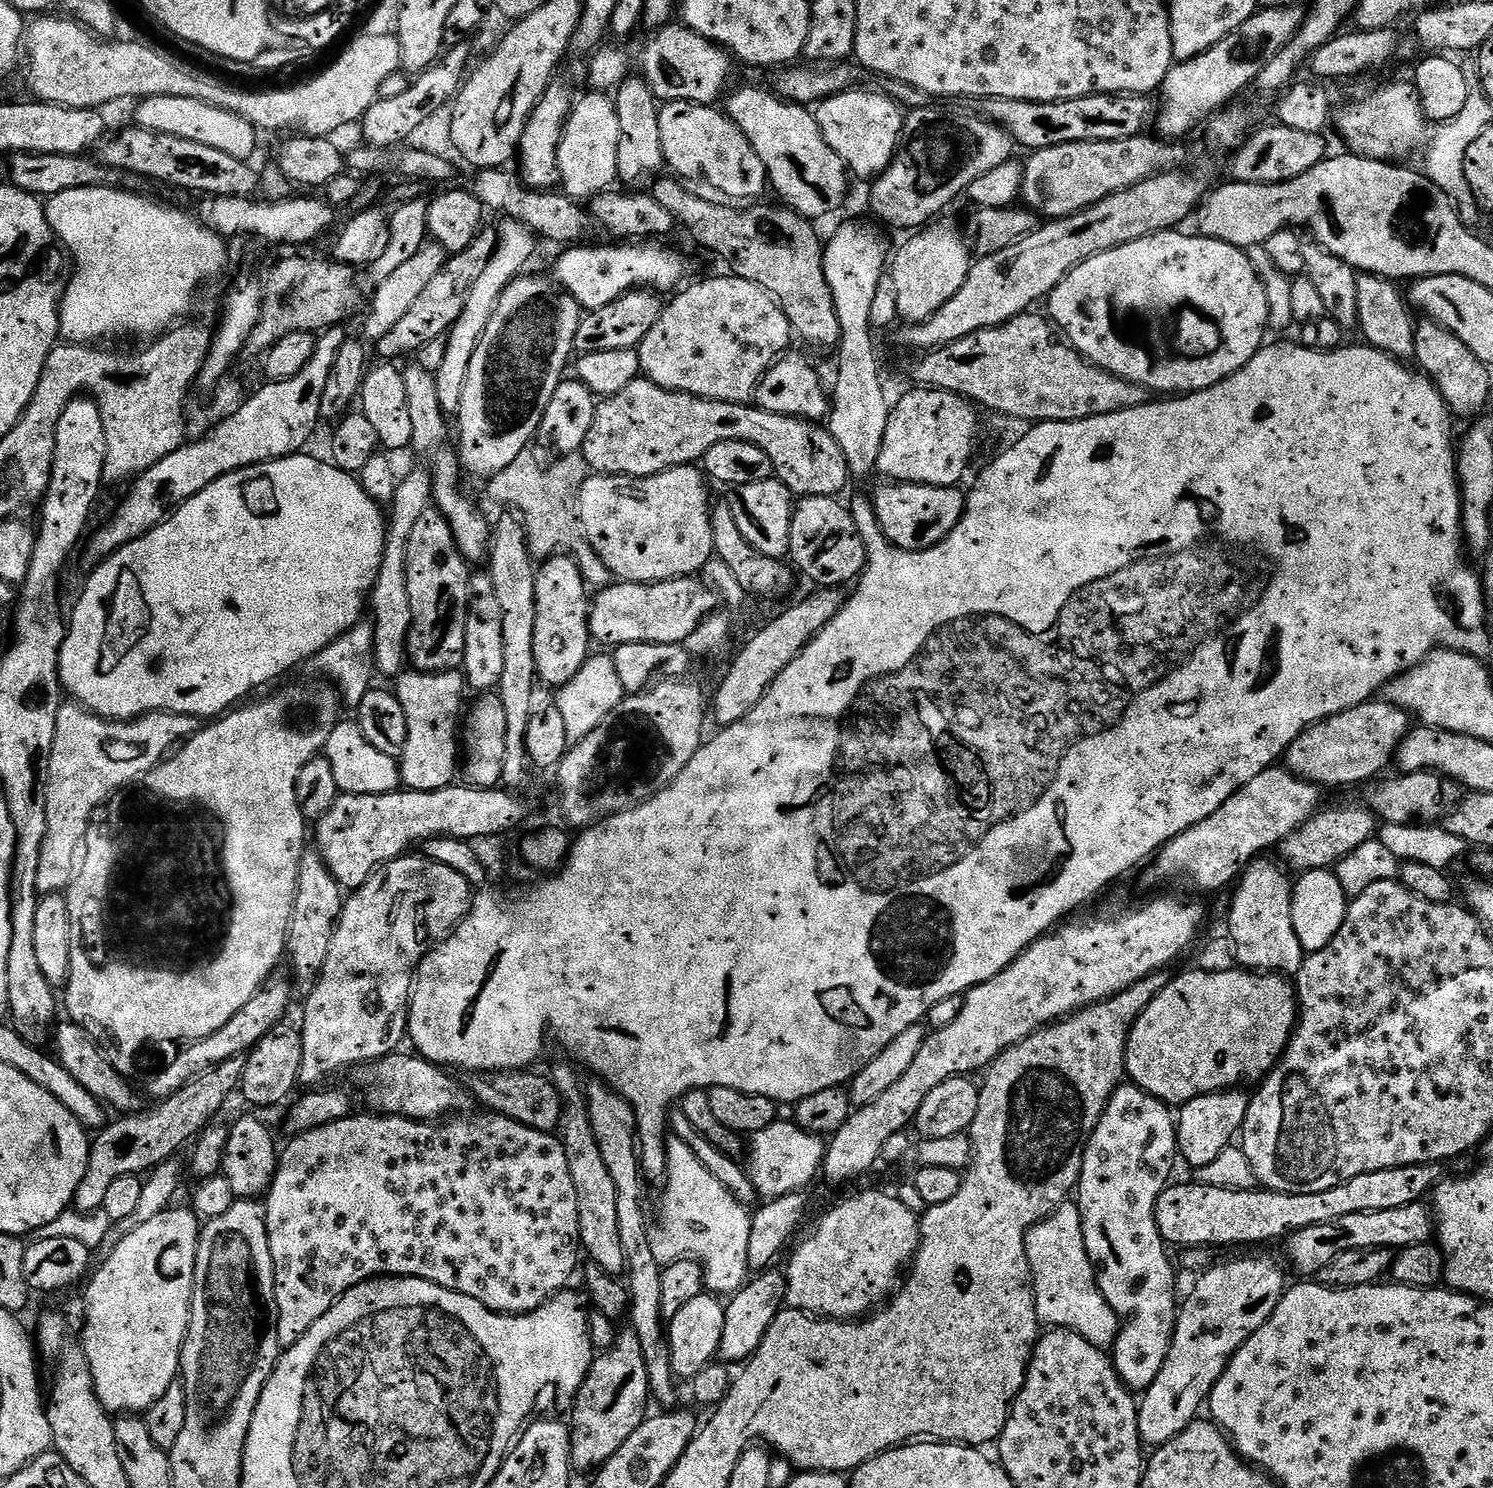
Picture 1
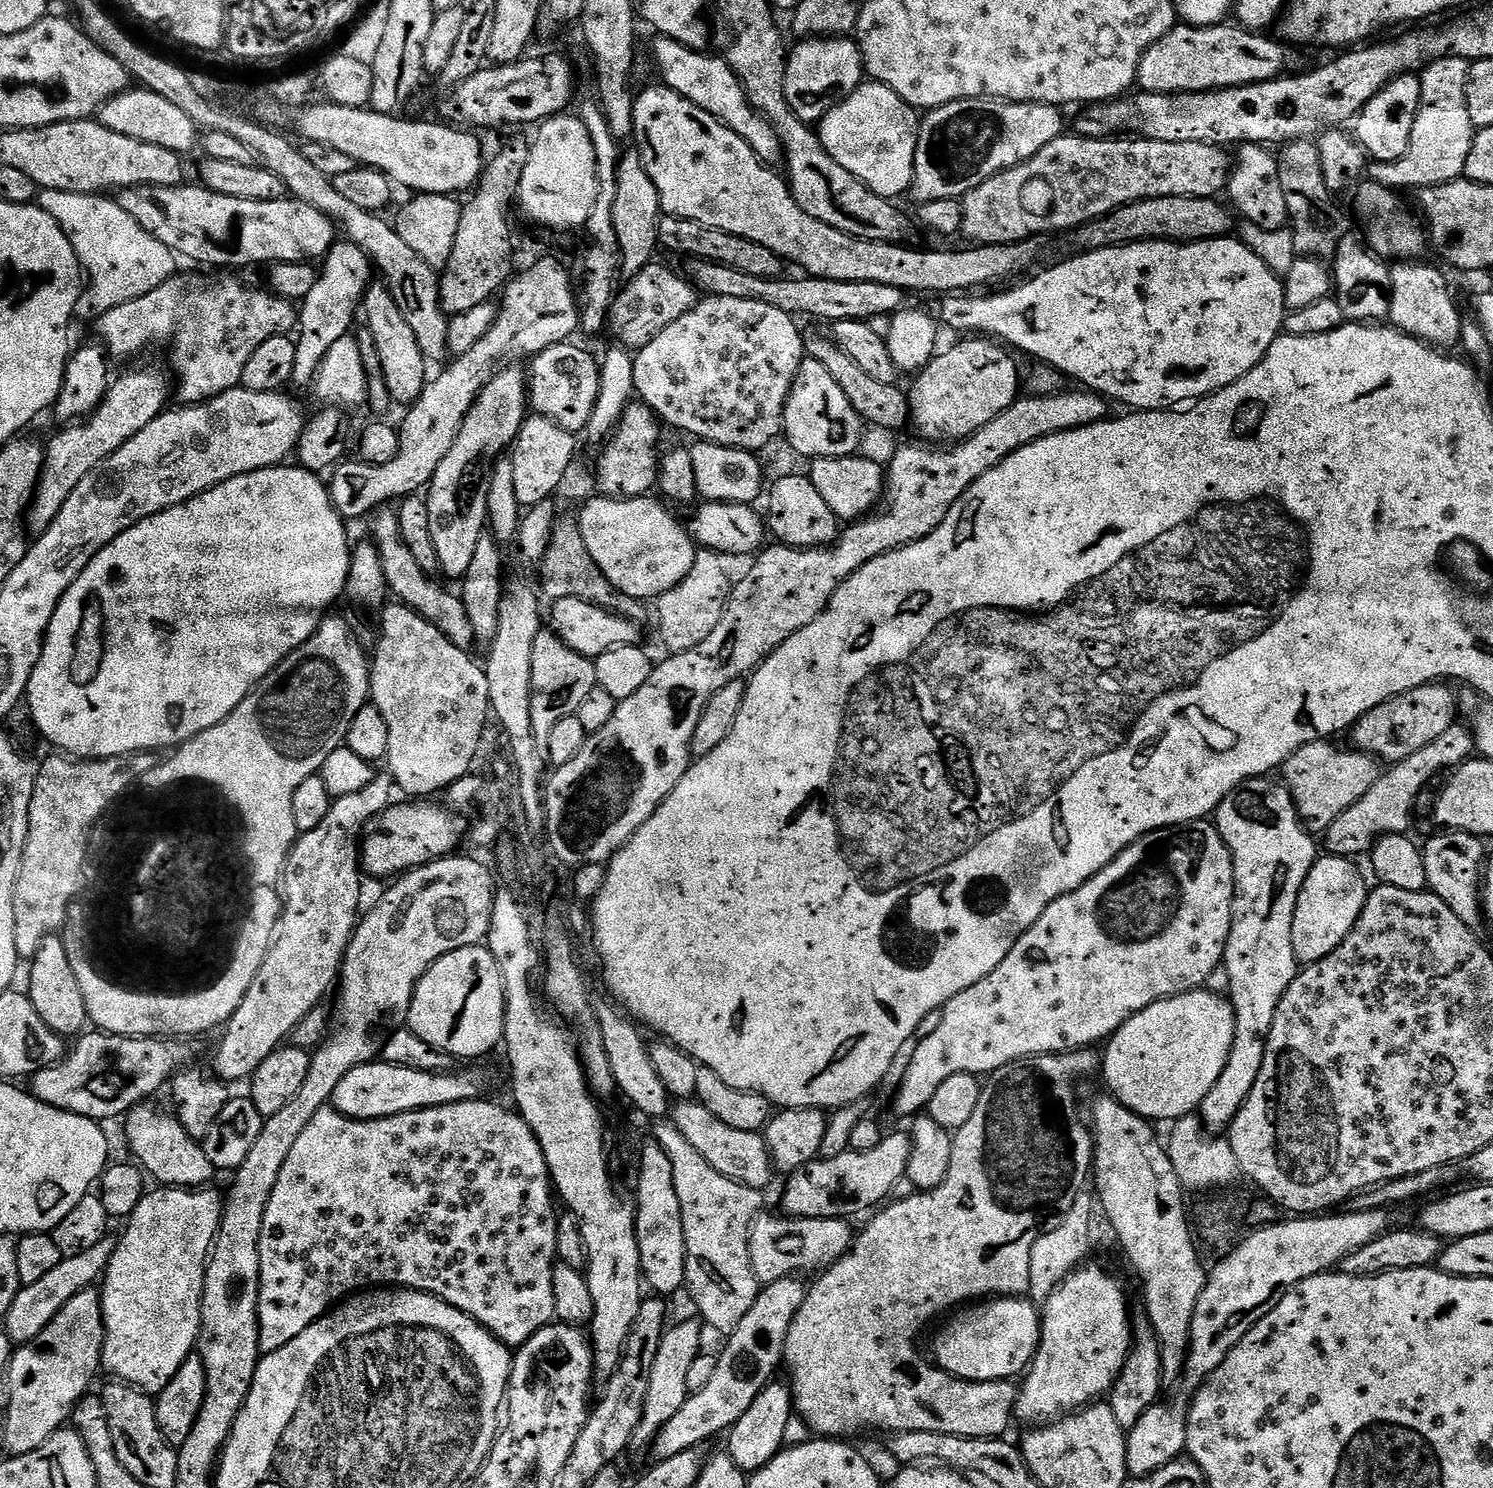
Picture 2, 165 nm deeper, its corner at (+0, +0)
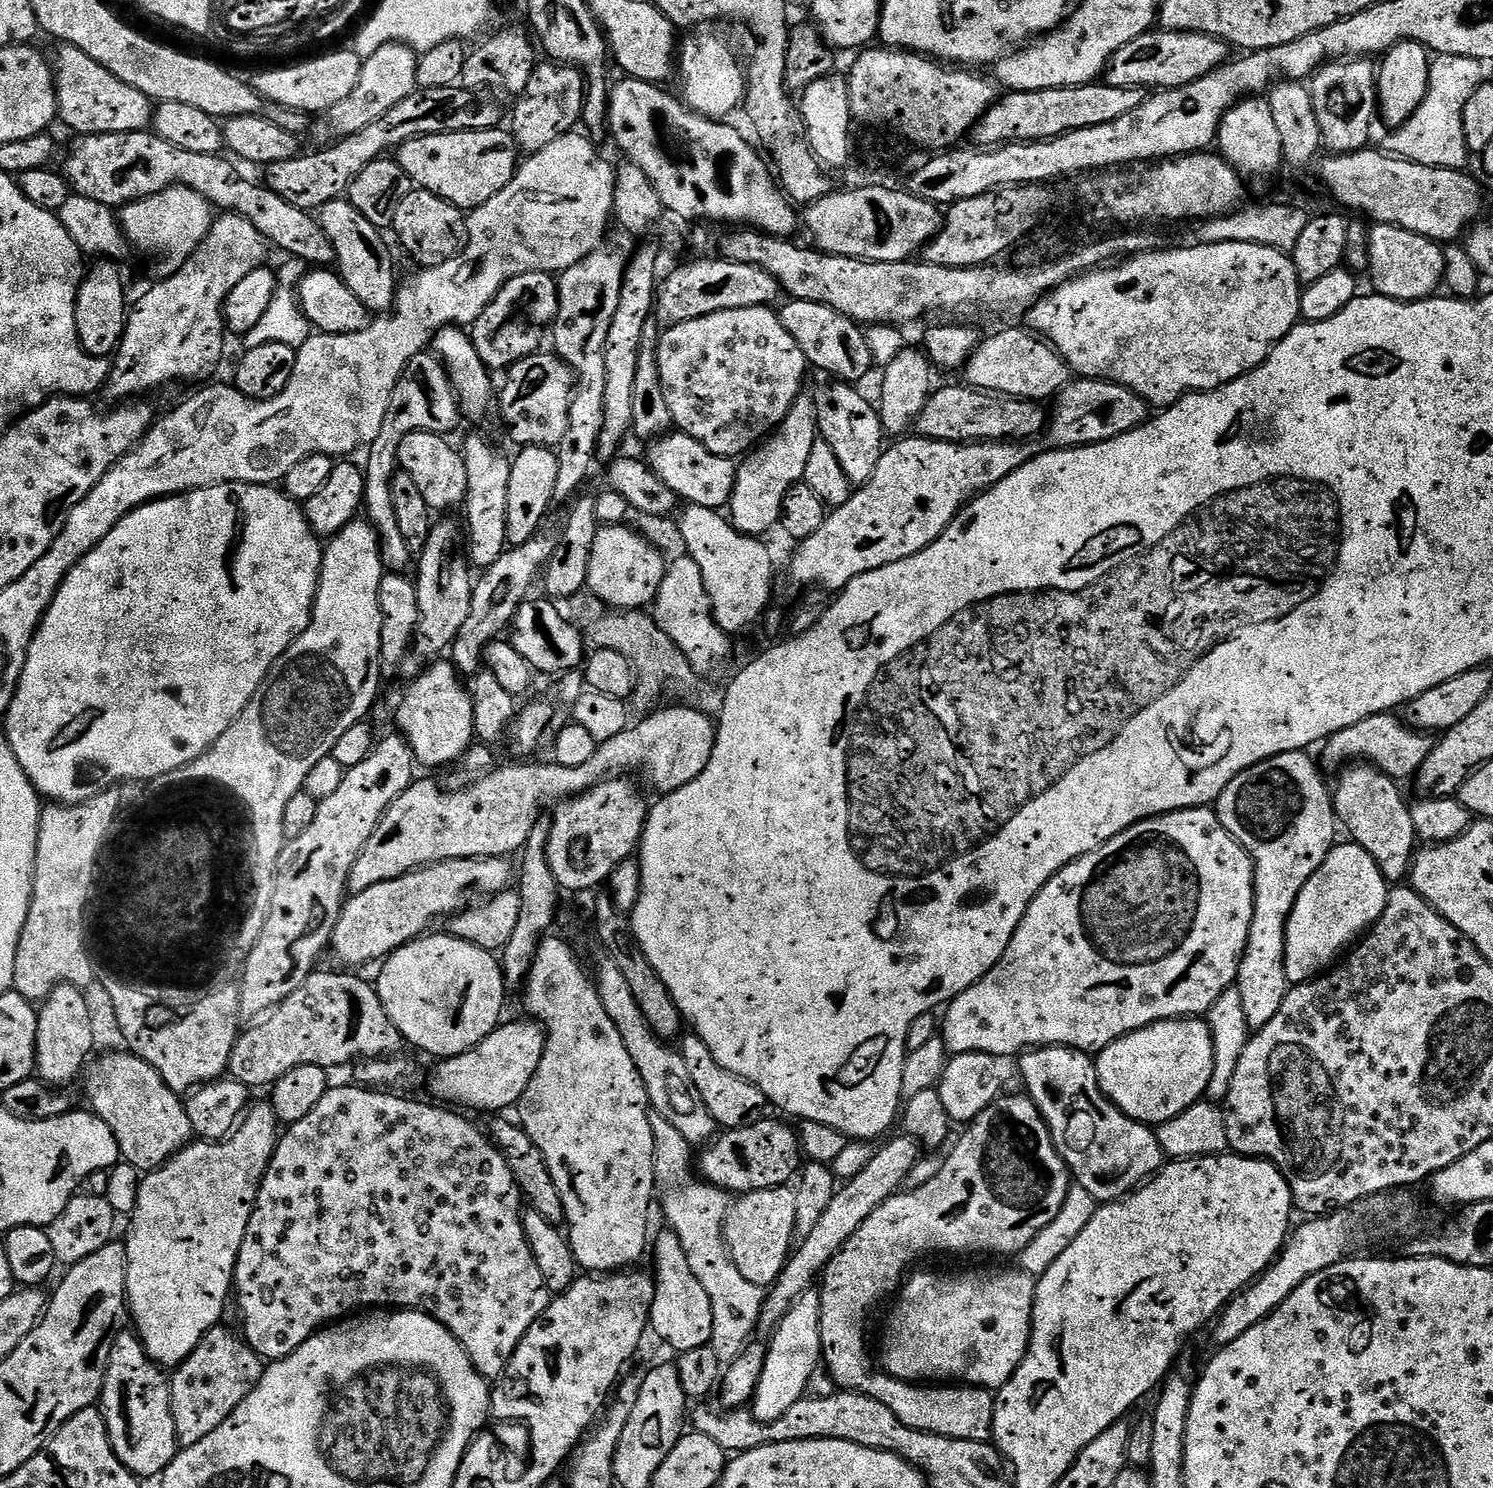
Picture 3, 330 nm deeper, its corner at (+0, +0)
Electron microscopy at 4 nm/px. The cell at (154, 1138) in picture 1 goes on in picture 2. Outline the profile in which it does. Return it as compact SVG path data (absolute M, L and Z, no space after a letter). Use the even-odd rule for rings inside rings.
M380 774L373 775L372 781L366 786L362 786L362 790L358 790L356 794L346 794L345 796L337 796L333 799L330 814L326 814L326 818L322 818L322 822L318 822L318 826L314 826L314 830L303 833L297 839L288 858L287 867L289 869L296 868L296 873L288 880L288 896L282 900L282 915L279 922L279 928L276 939L272 941L272 946L268 950L268 956L262 962L262 966L258 970L258 974L254 974L254 982L250 982L250 990L246 990L246 994L242 998L242 1002L238 1006L238 1010L234 1010L234 1014L228 1020L226 1027L223 1029L224 1037L220 1040L220 1049L216 1052L216 1068L219 1079L225 1082L233 1082L232 1080L247 1081L252 1073L258 1070L258 1066L262 1066L262 1062L266 1062L266 1058L270 1058L270 1054L274 1054L276 1048L281 1047L295 1032L296 1028L306 1018L306 1014L310 1014L314 1009L321 1007L324 995L328 992L328 987L337 983L340 975L340 966L344 962L344 955L348 949L348 943L352 941L352 933L356 931L358 917L361 915L360 908L360 876L362 877L362 841L366 835L366 829L375 821L382 813L391 808L398 800L398 787L396 781L391 775Z

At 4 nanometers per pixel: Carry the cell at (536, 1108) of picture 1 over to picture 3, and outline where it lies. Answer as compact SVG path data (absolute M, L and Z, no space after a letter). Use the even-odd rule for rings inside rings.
M317 970L310 973L306 982L294 990L277 1008L272 1009L259 1021L257 1028L245 1027L234 1042L234 1050L230 1054L228 1072L231 1079L242 1082L249 1090L267 1089L275 1084L282 1074L290 1074L294 1066L322 1066L335 1070L339 1064L351 1065L362 1060L378 1060L390 1056L401 1055L405 1051L406 1041L403 1034L390 1022L382 1002L378 998L375 987L368 984L360 976L351 976L351 971L323 972Z

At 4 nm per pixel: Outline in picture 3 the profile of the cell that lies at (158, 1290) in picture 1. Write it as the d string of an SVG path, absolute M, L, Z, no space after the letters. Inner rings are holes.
M253 1103L247 1109L246 1115L241 1119L237 1129L230 1138L215 1142L193 1142L180 1151L177 1156L172 1156L161 1168L155 1168L153 1172L147 1173L141 1179L140 1189L138 1190L138 1202L135 1210L130 1214L132 1225L128 1228L128 1240L124 1244L126 1250L126 1290L128 1291L128 1316L133 1320L134 1331L144 1343L146 1354L156 1364L165 1370L175 1370L180 1367L185 1358L202 1342L204 1333L217 1327L224 1316L224 1307L228 1304L228 1296L234 1292L234 1277L236 1274L236 1263L238 1254L242 1250L242 1238L246 1238L246 1226L250 1226L250 1214L256 1205L256 1199L260 1193L260 1184L264 1181L264 1175L268 1169L268 1164L272 1160L272 1155L276 1149L278 1139L278 1121L271 1103Z

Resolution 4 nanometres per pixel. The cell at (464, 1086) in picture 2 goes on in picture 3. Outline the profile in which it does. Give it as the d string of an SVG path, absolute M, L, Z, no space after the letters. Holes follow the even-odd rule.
M531 1018L523 1019L512 1020L509 1024L501 1022L489 1036L478 1042L476 1048L441 1059L428 1080L429 1090L437 1096L435 1099L461 1109L496 1112L492 1114L503 1113L500 1112L503 1108L515 1109L522 1094L526 1094L526 1086L530 1086L530 1078L534 1078L534 1070L538 1070L544 1053L543 1028Z

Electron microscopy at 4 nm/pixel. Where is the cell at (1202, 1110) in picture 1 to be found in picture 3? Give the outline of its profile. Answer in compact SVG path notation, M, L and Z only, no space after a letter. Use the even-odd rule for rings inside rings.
M1307 751L1283 752L1269 760L1258 762L1222 790L1214 811L1220 817L1222 826L1244 847L1252 858L1254 874L1254 918L1250 922L1250 934L1240 955L1240 965L1236 971L1234 987L1242 994L1242 1011L1246 1014L1249 1029L1266 1026L1282 1006L1289 990L1289 982L1284 970L1284 931L1288 929L1288 915L1292 913L1294 902L1306 886L1306 882L1326 862L1329 852L1337 843L1338 821L1336 809L1332 806L1333 793L1324 785L1320 777L1321 765L1308 757Z

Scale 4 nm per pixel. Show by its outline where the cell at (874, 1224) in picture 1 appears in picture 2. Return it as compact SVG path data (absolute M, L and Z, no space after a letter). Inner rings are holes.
M757 1216L752 1221L751 1232L748 1233L750 1262L761 1285L778 1282L783 1276L796 1276L803 1268L816 1267L816 1270L823 1270L843 1258L852 1247L854 1231L852 1232L848 1225L851 1223L847 1219L780 1216Z

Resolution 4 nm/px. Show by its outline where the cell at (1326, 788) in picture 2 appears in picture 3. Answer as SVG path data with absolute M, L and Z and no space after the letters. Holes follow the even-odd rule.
M1383 712L1362 722L1354 722L1354 726L1346 726L1346 730L1338 730L1338 734L1329 736L1323 741L1325 760L1323 763L1339 769L1349 762L1363 761L1365 765L1377 768L1379 772L1385 772L1391 780L1405 782L1404 780L1411 781L1420 771L1422 762L1426 762L1426 758L1432 752L1432 746L1433 741L1425 733L1411 728L1407 722L1402 722L1401 717L1399 720L1392 712Z

